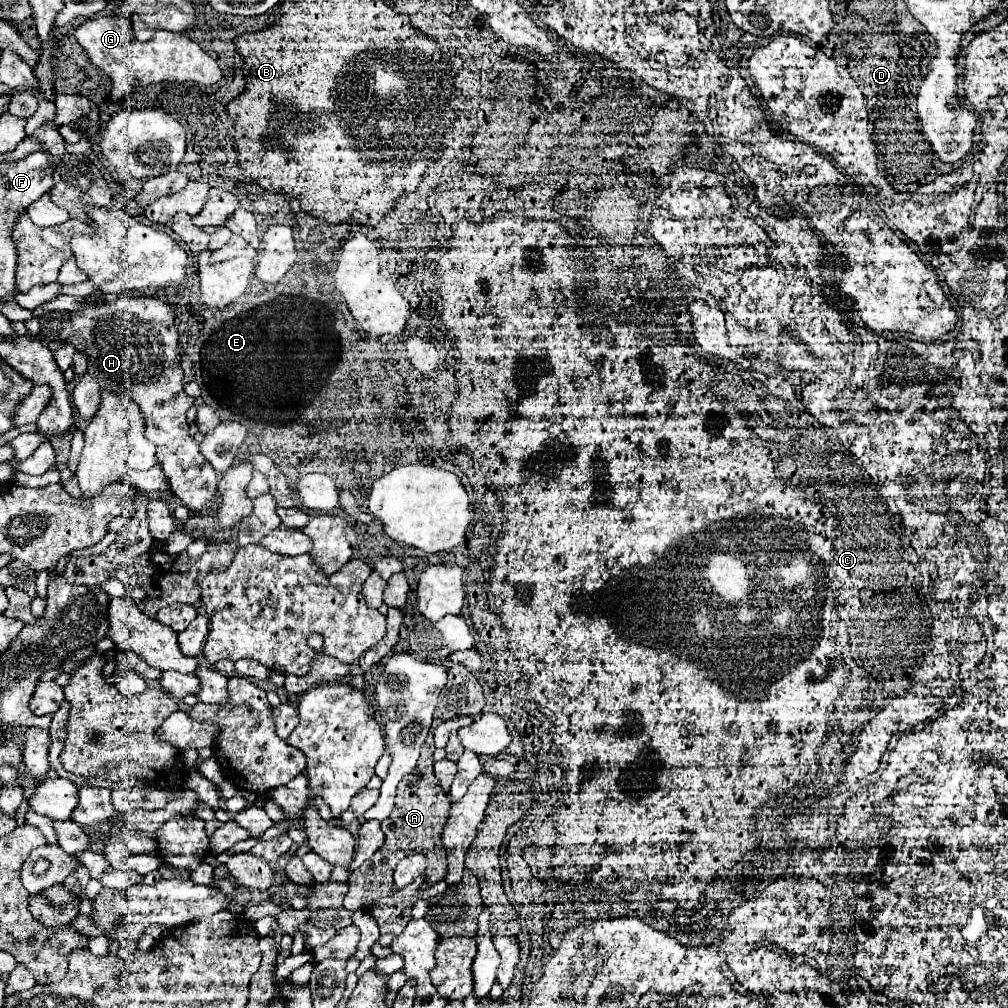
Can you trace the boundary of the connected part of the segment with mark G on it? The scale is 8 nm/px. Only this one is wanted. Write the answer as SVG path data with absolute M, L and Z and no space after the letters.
M102 16L86 20L78 28L78 44L88 52L90 60L106 72L114 84L128 86L148 86L156 82L204 82L216 84L222 78L218 62L204 52L194 40L186 34L156 32L148 42L138 42L132 36L132 24L126 16Z

